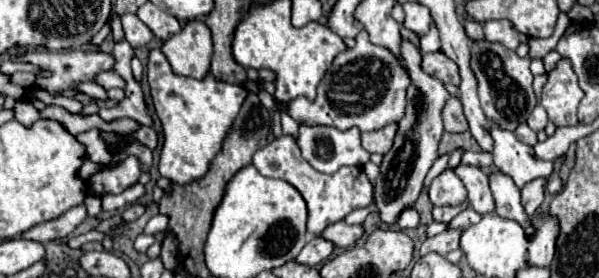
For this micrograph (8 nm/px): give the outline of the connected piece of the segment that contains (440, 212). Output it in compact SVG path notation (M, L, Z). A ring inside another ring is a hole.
M464 201L464 203L460 203L460 205L456 205L456 207L434 207L432 215L434 215L434 219L436 219L436 221L450 223L450 221L452 221L460 211L464 211L466 207L470 207L470 203L468 203L468 201Z

